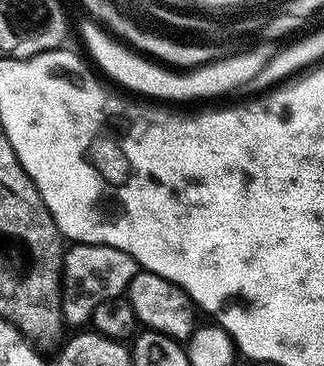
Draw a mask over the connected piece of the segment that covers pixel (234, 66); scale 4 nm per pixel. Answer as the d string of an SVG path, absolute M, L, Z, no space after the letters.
M85 19L81 25L81 41L85 44L84 52L91 58L92 64L104 74L110 82L118 81L120 88L134 89L145 99L161 99L166 97L169 101L185 101L188 97L217 97L220 93L229 93L232 89L248 86L255 79L255 75L263 70L264 65L273 58L275 49L272 44L259 47L254 44L246 53L234 52L225 59L225 65L198 64L198 69L190 73L172 73L169 69L160 69L149 61L144 61L137 53L132 53L120 40L114 39L101 25L92 19Z

